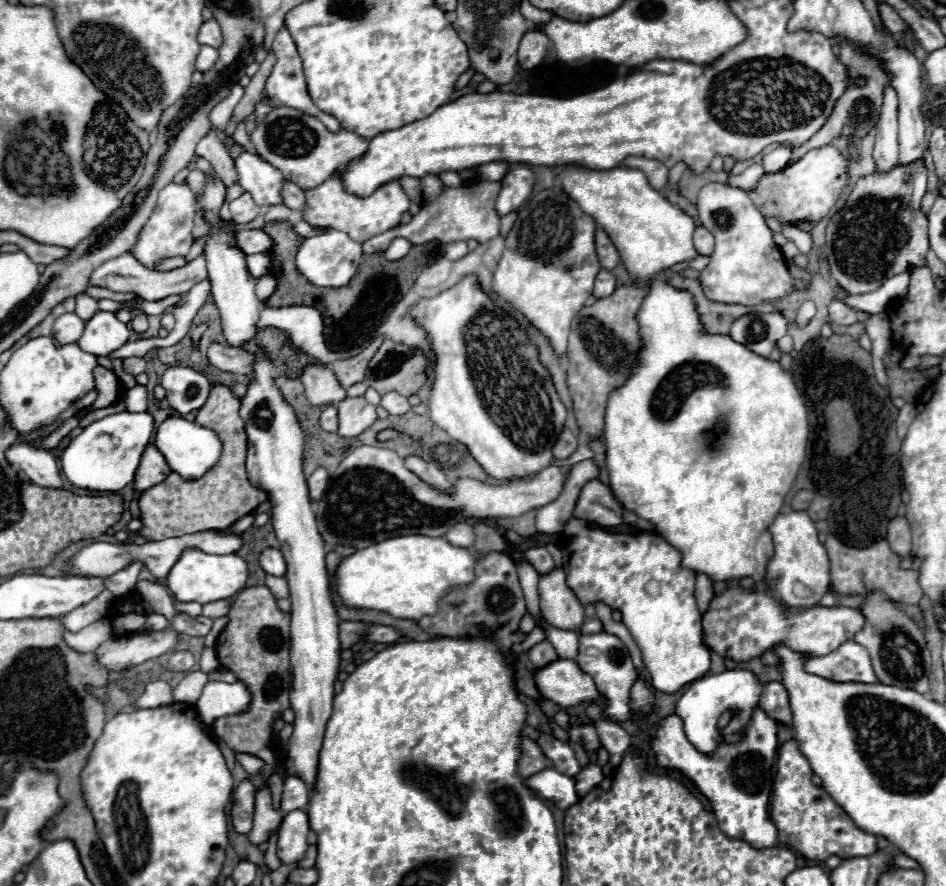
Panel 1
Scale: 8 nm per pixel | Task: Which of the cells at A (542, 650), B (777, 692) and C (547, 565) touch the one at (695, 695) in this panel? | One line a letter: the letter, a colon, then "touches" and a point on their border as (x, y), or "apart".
A: apart
B: touches (761, 695)
C: apart

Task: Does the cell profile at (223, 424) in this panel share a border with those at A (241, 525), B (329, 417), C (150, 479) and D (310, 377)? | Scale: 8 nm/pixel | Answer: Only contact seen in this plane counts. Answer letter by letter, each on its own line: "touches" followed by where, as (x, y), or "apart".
A: touches (236, 520)
B: apart
C: touches (154, 484)
D: apart

